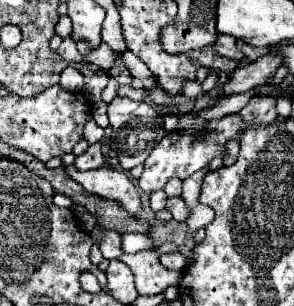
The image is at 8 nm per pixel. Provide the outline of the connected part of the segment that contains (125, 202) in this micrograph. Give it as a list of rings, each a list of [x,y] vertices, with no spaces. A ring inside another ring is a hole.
[[[67,166],[67,174],[77,180],[87,192],[101,196],[105,200],[115,200],[121,204],[133,218],[141,214],[141,198],[137,186],[121,170],[97,168],[89,172],[79,172],[75,166]]]

